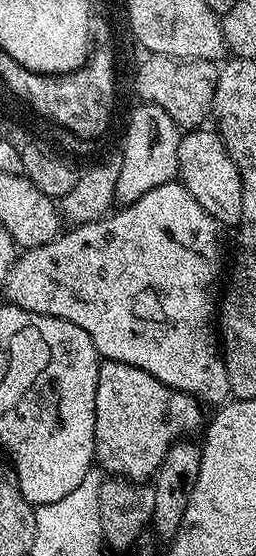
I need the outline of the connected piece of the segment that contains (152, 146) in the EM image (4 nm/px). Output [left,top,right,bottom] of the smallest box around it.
[116,102,181,205]

